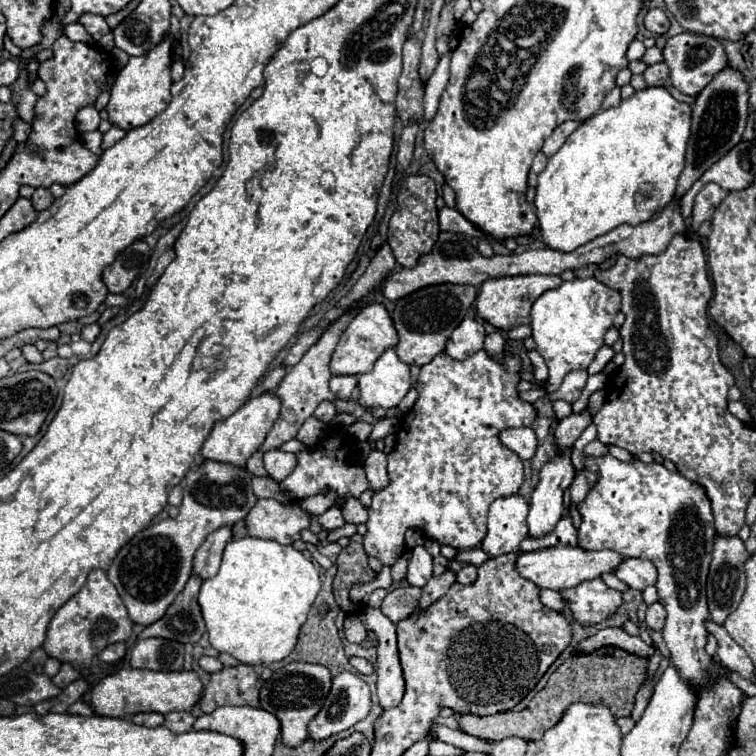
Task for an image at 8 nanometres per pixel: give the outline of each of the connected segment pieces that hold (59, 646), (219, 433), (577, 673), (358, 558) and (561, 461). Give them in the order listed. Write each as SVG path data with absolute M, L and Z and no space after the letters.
M92 570L82 590L72 596L50 620L48 636L42 644L42 650L60 664L68 662L70 666L76 666L76 670L84 670L90 666L92 658L106 646L126 642L130 632L132 622L126 616L126 606L118 596L116 586L112 586L112 582L108 580L106 570Z
M264 392L260 396L250 398L238 412L234 412L230 418L216 422L210 436L206 438L202 446L202 458L204 460L214 460L214 462L228 462L232 466L246 466L246 460L260 450L264 438L268 436L274 420L278 418L280 412L280 400L272 396L270 392Z
M604 646L590 654L574 654L568 660L564 660L558 670L550 676L544 690L540 690L530 706L520 712L500 712L494 716L472 716L464 714L458 718L458 726L462 732L470 736L478 736L484 740L504 740L510 736L520 736L524 740L536 740L544 736L544 730L556 726L560 718L564 716L564 710L572 702L588 702L588 704L604 704L608 710L612 710L614 718L630 716L636 700L636 692L642 686L642 680L646 678L646 658L640 658L636 654L630 654L626 650Z
M354 534L350 538L350 544L340 550L336 560L338 572L334 578L334 598L344 614L356 614L360 612L358 604L350 600L350 590L354 584L364 584L376 578L376 572L368 566L368 556L362 546L362 536Z
M572 448L558 450L540 470L540 480L530 498L528 514L528 530L534 538L551 532L562 516L564 490L570 488L576 474L570 456Z

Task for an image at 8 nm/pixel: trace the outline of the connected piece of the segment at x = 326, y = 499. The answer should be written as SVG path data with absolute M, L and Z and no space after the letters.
M330 490L328 494L318 494L318 496L312 496L312 498L304 498L300 508L304 512L308 512L310 516L320 516L320 514L324 514L324 510L328 510L334 504L334 498L336 498L336 492Z

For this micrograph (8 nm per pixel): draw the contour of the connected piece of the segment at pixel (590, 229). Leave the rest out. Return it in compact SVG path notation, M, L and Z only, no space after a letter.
M648 86L632 98L622 100L618 108L602 110L580 124L538 176L534 206L542 242L552 250L576 250L576 246L584 246L584 242L590 242L620 224L638 226L640 222L648 222L648 218L668 206L674 198L678 176L684 168L688 138L690 106L674 100L662 86Z

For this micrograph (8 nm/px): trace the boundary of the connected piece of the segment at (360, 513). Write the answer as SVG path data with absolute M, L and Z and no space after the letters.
M352 496L346 498L342 514L344 514L344 520L350 524L364 524L368 520L367 509L360 504L358 498L352 498Z

